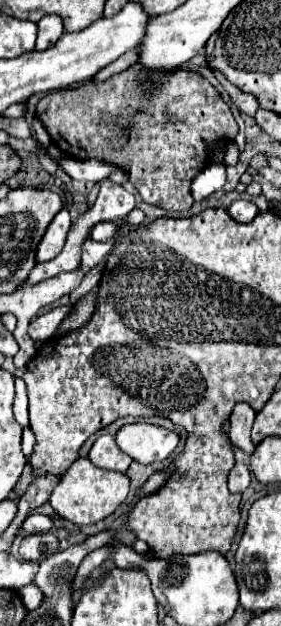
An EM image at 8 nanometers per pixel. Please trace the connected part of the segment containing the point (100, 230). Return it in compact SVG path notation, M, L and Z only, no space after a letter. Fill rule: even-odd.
M105 221L105 223L99 223L99 225L93 227L91 237L93 237L95 241L107 241L107 239L113 237L117 231L121 231L121 227L123 227L123 225L115 225L115 223Z

